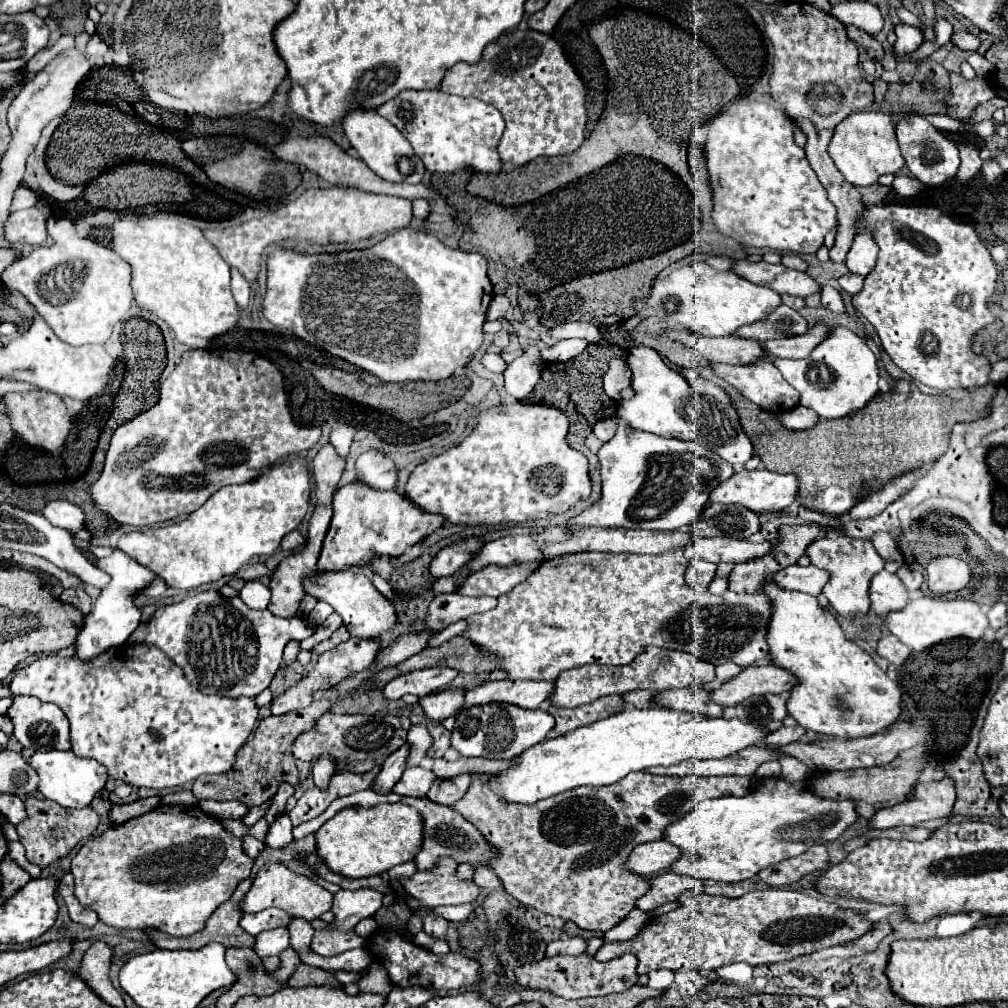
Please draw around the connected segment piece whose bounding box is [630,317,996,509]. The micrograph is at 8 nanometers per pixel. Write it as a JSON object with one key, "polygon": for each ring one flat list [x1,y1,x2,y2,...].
{"polygon":[[652,317,648,321,638,323,630,331,630,337,638,345,654,349,660,357,666,357,676,367,692,367,702,377,724,387,730,399,734,401,740,415,740,423,748,439,752,441,756,455,762,459,764,467,778,473,796,473,800,481,800,497,804,499,804,505,810,509,820,499,824,489,830,485,838,485,842,489,852,491,854,495,860,495,864,491,862,487,864,481,870,487,878,487,886,479,898,477,906,471,924,467,930,461,938,459,948,449,952,425,960,421,982,419,996,391,996,385,990,383,984,387,974,387,970,389,968,397,954,401,946,395,944,397,924,395,918,389,910,389,914,387,910,381,898,379,892,383,890,393,876,395,874,401,870,401,862,411,856,411,854,415,846,415,842,419,832,419,832,421,820,419,810,429,792,431,780,423,776,413,750,403,734,387,718,379,708,367,708,361,702,355,694,353,694,349,676,345,670,339,666,339,660,333,664,327,666,325,658,317]]}

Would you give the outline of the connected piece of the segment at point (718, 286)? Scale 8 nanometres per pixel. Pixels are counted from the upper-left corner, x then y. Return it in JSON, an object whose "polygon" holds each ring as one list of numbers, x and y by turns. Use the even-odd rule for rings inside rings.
{"polygon":[[698,261,674,269,666,279,658,279,648,297,634,299,636,317,662,317,668,325,682,325,698,335,722,337,736,333,738,327,764,319,780,305,780,295,768,287,754,285,734,271,716,271]]}

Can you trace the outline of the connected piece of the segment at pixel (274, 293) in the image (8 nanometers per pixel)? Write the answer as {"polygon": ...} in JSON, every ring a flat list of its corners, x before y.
{"polygon":[[410,227,400,229,386,239,378,241,376,245,368,249,356,249,356,251,340,251,340,253,322,253,322,255,304,255,296,249,290,247,278,247,268,255,268,279,266,279,266,295,264,295,264,317,274,323,284,327,284,323,292,323,292,333,312,345,322,347,324,351,342,357,350,361,356,367,362,367,364,371,378,375,382,381,438,381,454,375,466,363,472,359,476,349,482,345,482,325,484,325,484,315,488,309,488,303,492,299,492,285,486,275,486,259,480,253,466,253,460,249,450,249,442,241,438,241,434,235,424,233,424,231,414,231]]}

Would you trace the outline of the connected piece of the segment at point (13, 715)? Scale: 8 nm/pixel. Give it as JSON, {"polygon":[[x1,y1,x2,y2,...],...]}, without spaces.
{"polygon":[[18,695,18,697,14,697,6,715,14,723,12,735,20,741,20,745,24,749,30,749,30,751,52,751,52,749,68,751,70,749,68,719,62,713,62,709,56,707,54,703,44,703,38,697,30,697,30,695]]}

